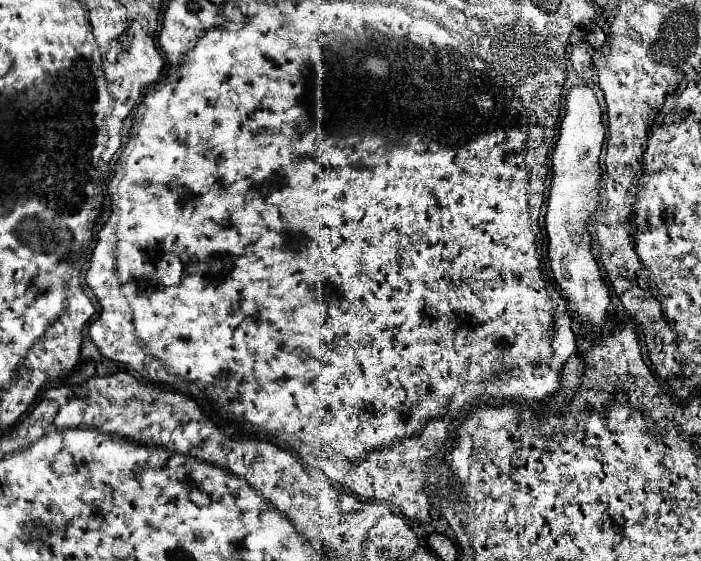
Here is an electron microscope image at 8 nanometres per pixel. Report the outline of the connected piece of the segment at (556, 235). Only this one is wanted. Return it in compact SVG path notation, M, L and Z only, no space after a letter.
M587 84L581 86L573 86L571 92L567 94L567 104L565 104L565 116L561 122L561 136L559 142L555 146L555 154L553 154L553 182L551 182L551 194L549 194L549 206L547 206L547 236L549 236L549 260L555 280L563 290L563 296L567 298L571 311L577 314L577 318L581 320L581 324L587 328L587 324L591 326L591 332L601 332L603 322L605 322L605 312L609 306L609 290L603 282L603 278L599 276L599 266L595 262L595 258L591 256L591 238L587 234L587 218L591 216L591 212L595 210L595 206L599 204L599 156L601 156L601 146L603 146L603 138L605 138L605 128L603 128L603 120L601 120L601 108L597 102L597 96L593 92L593 88L589 88Z

